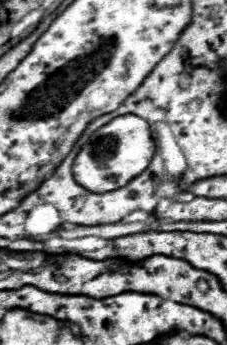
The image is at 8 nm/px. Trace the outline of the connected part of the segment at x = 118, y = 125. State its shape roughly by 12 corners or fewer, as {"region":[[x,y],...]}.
{"region":[[133,114],[99,128],[73,164],[89,192],[139,176],[155,154]]}

